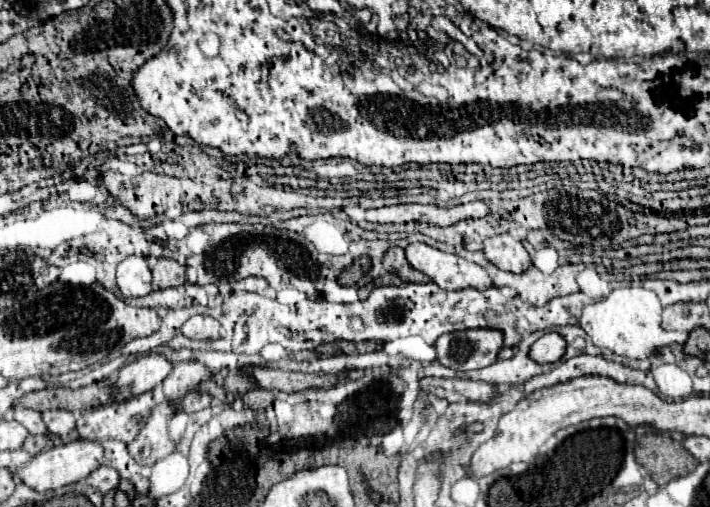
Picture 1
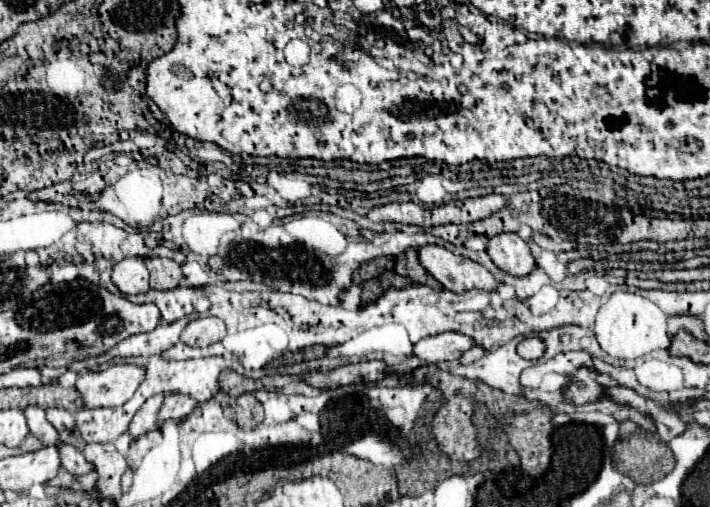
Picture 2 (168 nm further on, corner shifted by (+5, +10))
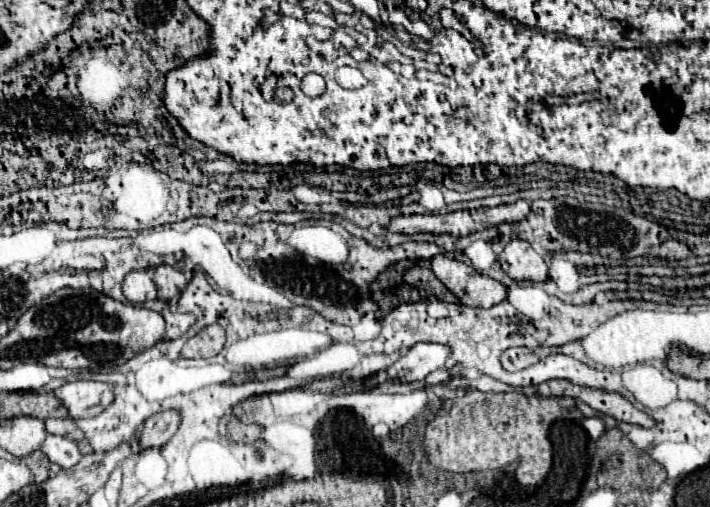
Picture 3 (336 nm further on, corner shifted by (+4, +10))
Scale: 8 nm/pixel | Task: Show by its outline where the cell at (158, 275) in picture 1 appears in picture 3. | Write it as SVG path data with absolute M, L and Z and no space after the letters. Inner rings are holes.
M160 265L154 269L154 283L158 289L158 299L164 301L176 301L186 287L184 275L170 265Z

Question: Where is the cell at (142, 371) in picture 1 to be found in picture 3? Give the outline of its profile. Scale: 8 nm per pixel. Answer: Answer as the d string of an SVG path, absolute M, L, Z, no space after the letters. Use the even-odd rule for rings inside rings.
M92 379L70 381L54 393L68 407L72 419L96 417L98 413L102 413L102 409L114 403L114 385Z

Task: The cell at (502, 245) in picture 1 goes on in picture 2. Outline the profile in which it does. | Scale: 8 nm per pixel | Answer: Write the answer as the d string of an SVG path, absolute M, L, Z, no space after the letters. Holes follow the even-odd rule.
M501 233L489 239L487 253L501 271L513 277L525 277L535 269L531 249L517 233Z

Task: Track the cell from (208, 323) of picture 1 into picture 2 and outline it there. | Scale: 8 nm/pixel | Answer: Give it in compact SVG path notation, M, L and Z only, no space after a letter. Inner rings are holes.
M199 317L181 333L181 341L189 347L207 347L225 337L225 323L217 317Z

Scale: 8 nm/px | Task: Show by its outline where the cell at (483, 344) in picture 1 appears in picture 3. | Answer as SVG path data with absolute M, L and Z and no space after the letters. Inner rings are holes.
M416 343L388 369L388 377L400 381L422 381L428 373L446 365L448 359L450 349L446 349L446 345Z

